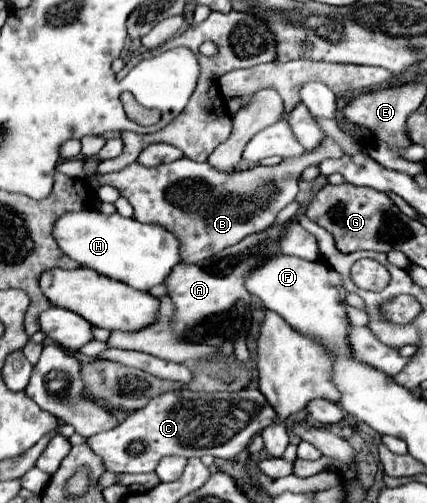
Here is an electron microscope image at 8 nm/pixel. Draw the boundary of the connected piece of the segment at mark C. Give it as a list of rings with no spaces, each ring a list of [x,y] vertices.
[[[175,389],[161,393],[149,401],[143,409],[129,413],[129,417],[119,423],[115,429],[93,435],[87,443],[91,449],[103,457],[107,471],[113,473],[149,473],[155,471],[157,463],[165,455],[181,455],[181,457],[203,457],[213,455],[219,459],[233,459],[241,451],[247,449],[249,441],[261,433],[275,419],[273,407],[267,403],[259,389],[241,389],[241,391],[221,391],[221,393],[201,393],[189,389]]]

